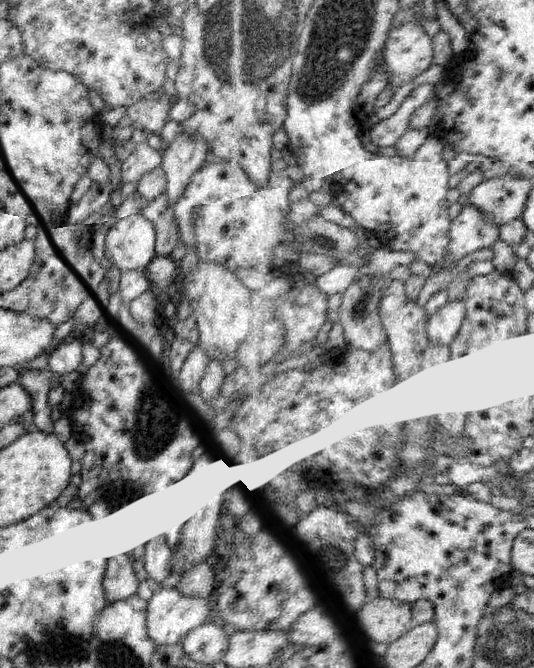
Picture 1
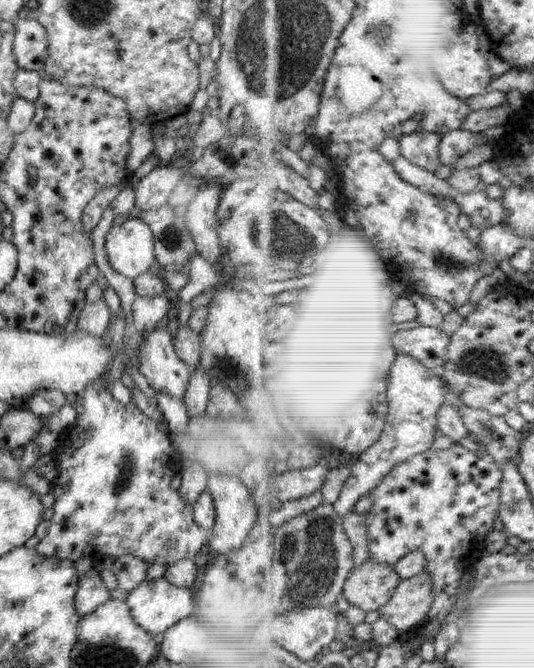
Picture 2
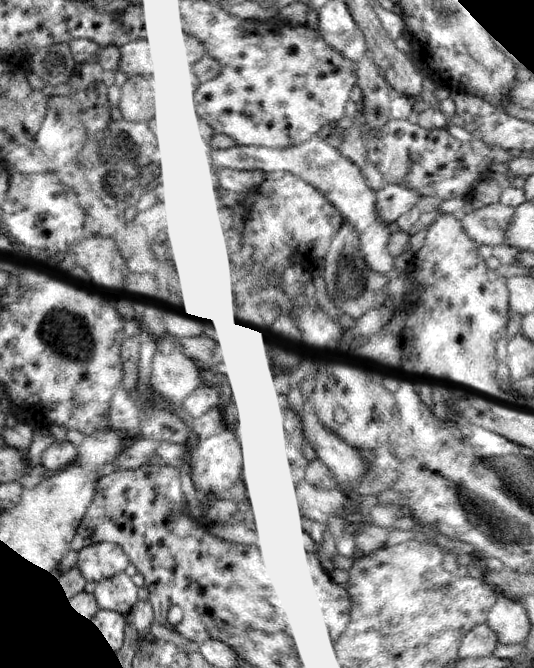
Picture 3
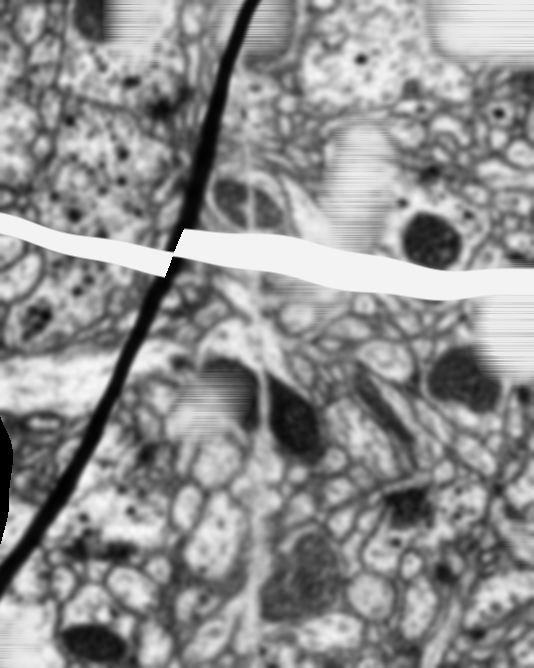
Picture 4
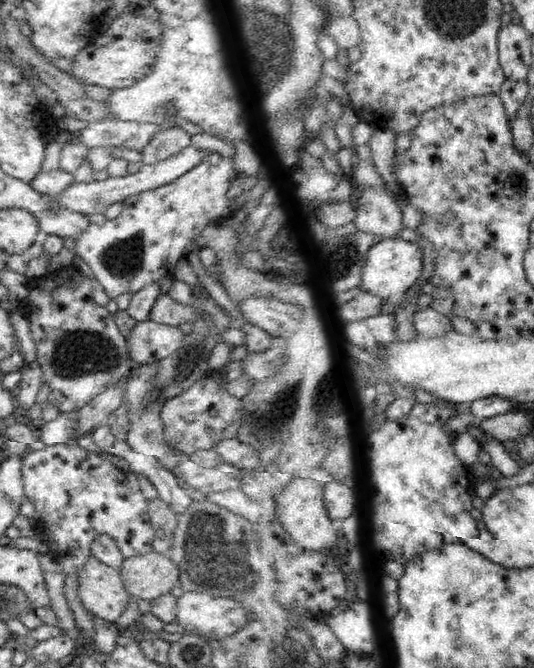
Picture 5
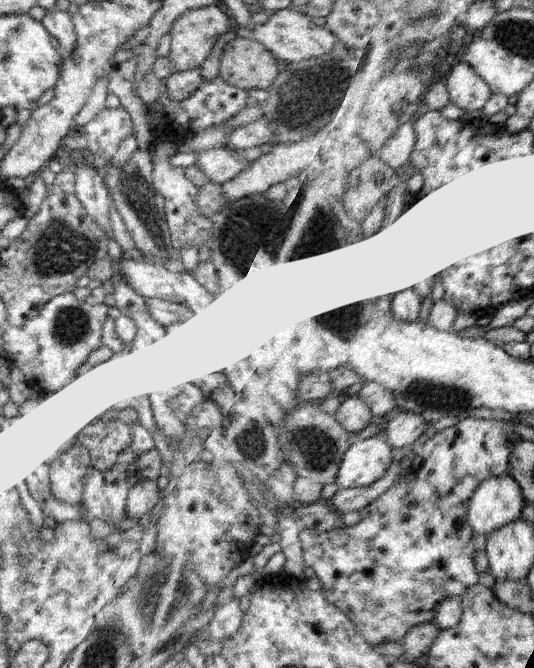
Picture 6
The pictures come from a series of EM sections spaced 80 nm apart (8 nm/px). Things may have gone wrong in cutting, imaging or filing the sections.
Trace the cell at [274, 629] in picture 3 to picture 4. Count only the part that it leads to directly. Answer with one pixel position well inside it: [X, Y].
[90, 192]

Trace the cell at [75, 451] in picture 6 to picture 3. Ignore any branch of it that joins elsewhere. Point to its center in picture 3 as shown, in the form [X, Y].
[523, 355]

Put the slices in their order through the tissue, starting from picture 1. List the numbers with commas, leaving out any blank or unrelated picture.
1, 3, 2, 5, 4, 6

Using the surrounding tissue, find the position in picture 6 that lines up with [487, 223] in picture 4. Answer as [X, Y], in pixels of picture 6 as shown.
[11, 329]

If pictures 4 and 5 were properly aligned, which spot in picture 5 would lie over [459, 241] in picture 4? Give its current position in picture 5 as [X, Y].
[104, 257]

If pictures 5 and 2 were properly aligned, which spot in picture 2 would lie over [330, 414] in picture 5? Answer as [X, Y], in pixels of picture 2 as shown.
[238, 413]

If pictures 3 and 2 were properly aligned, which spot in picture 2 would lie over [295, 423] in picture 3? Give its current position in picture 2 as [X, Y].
[186, 238]

